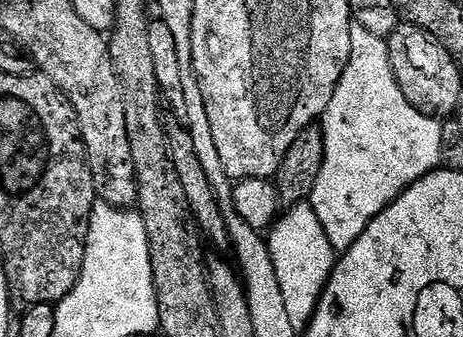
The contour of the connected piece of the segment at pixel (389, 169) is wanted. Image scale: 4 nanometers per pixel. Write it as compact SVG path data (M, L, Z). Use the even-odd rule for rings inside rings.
M354 20L349 31L349 63L330 93L331 102L321 120L325 163L309 204L317 211L329 243L342 251L353 247L361 231L412 183L440 168L443 127L401 95L389 63L386 40L373 35L373 31L365 31Z

